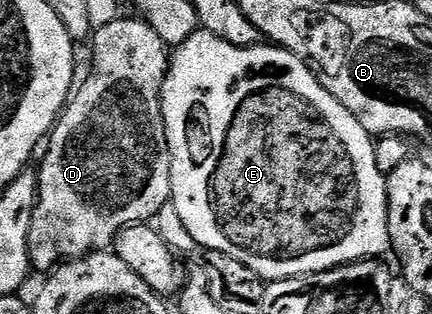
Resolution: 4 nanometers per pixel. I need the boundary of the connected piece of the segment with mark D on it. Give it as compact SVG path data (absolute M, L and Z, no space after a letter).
M117 18L93 31L92 73L81 88L79 85L75 89L47 137L48 153L38 167L36 205L32 208L28 234L28 258L33 269L52 270L69 258L111 249L123 228L151 221L171 201L172 159L160 101L170 48L143 18L135 19Z

